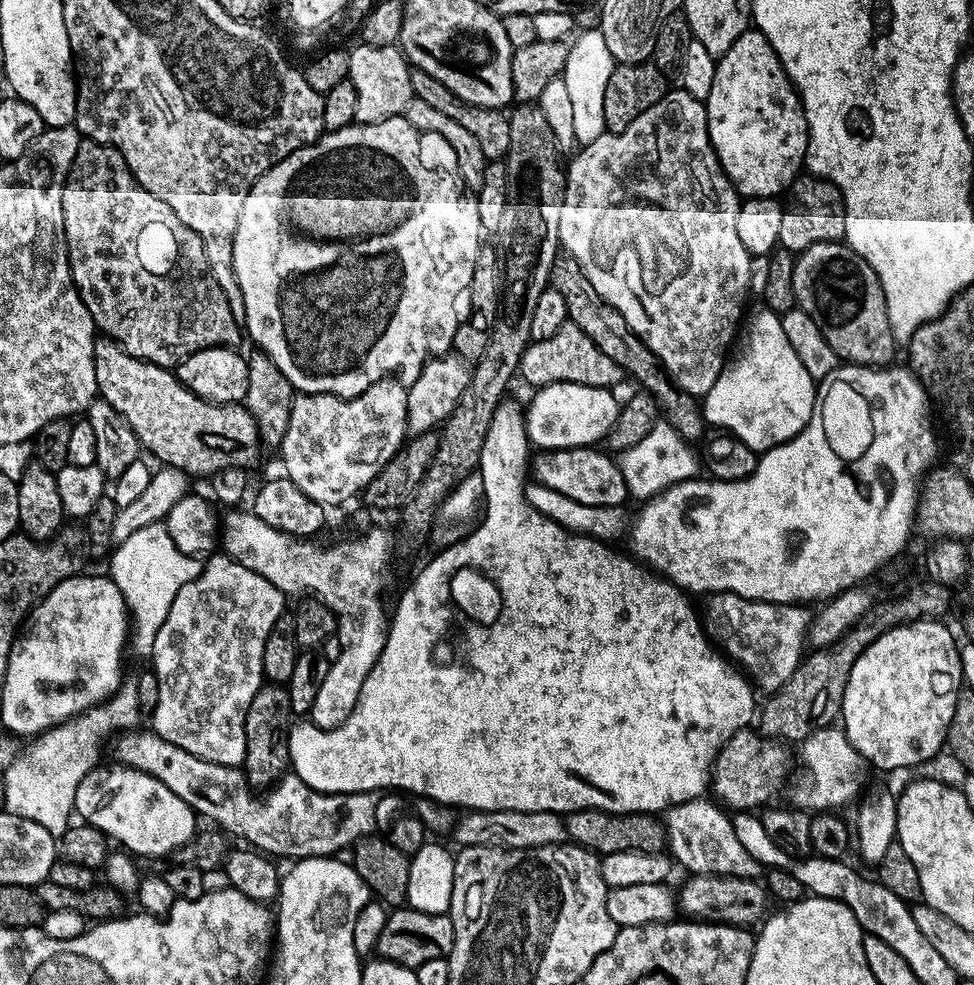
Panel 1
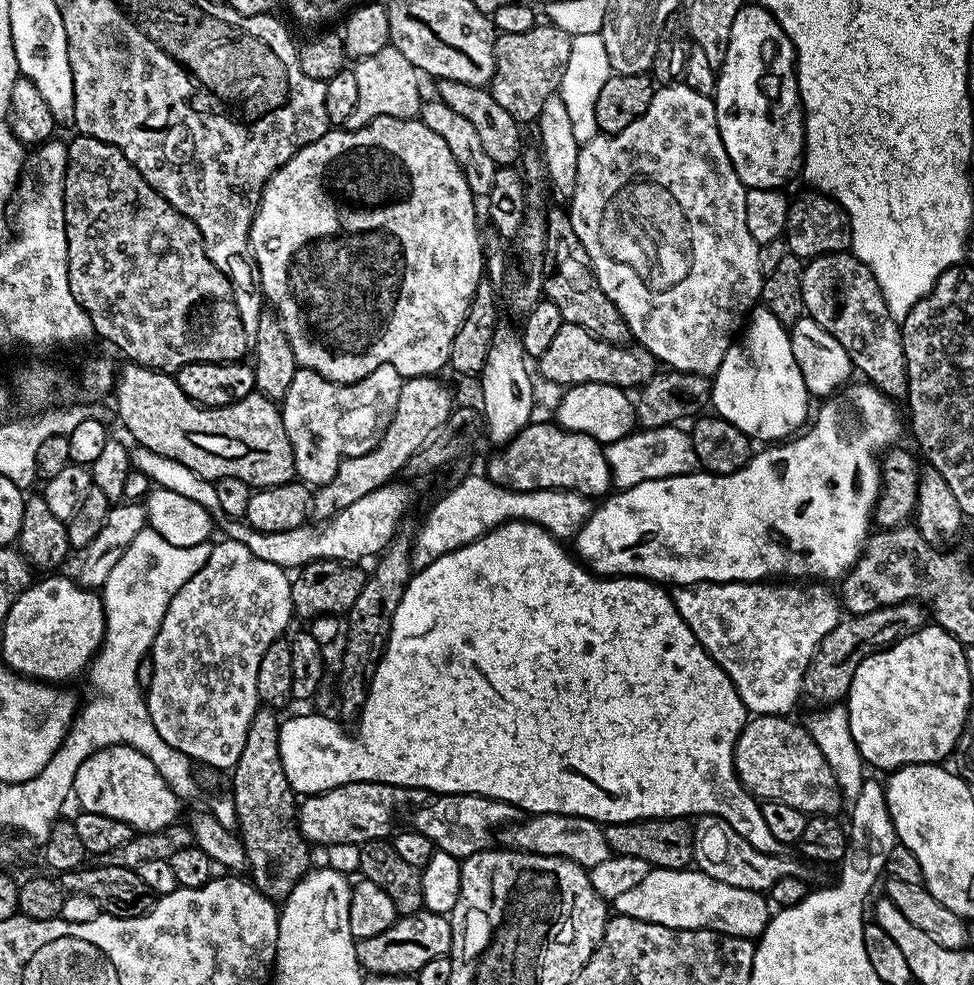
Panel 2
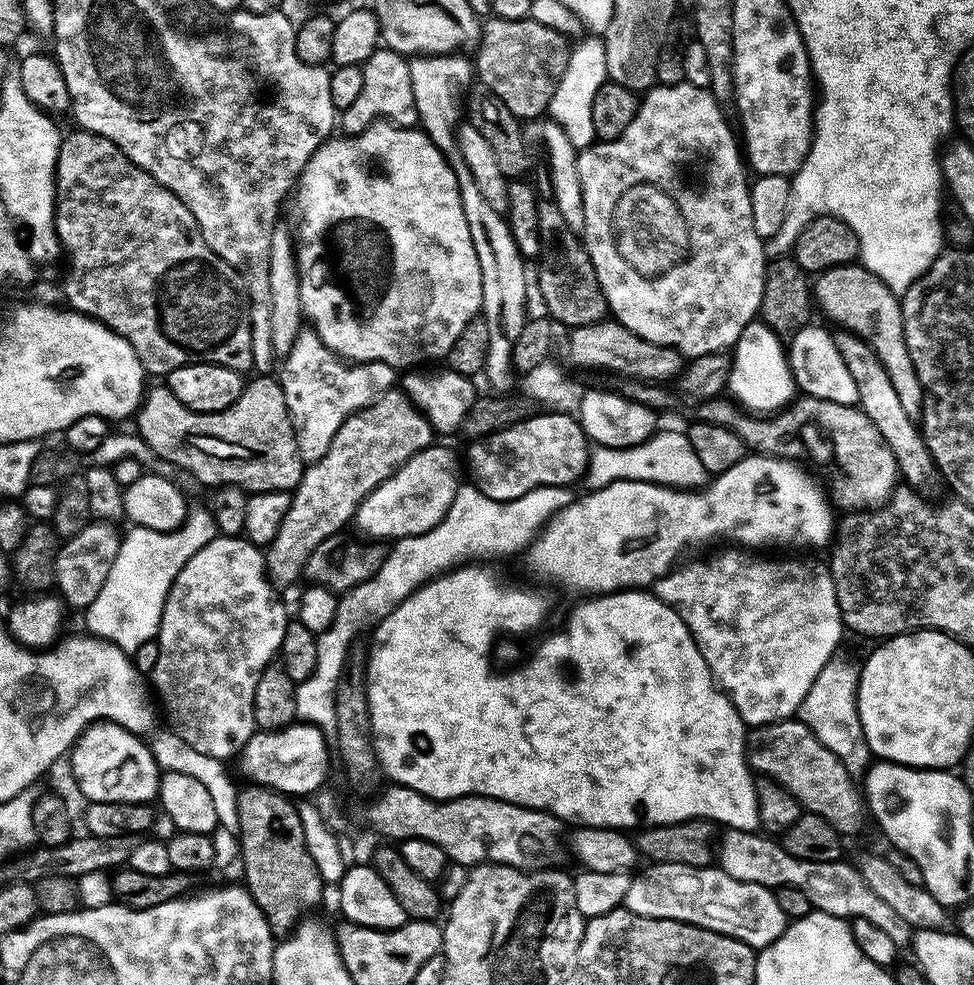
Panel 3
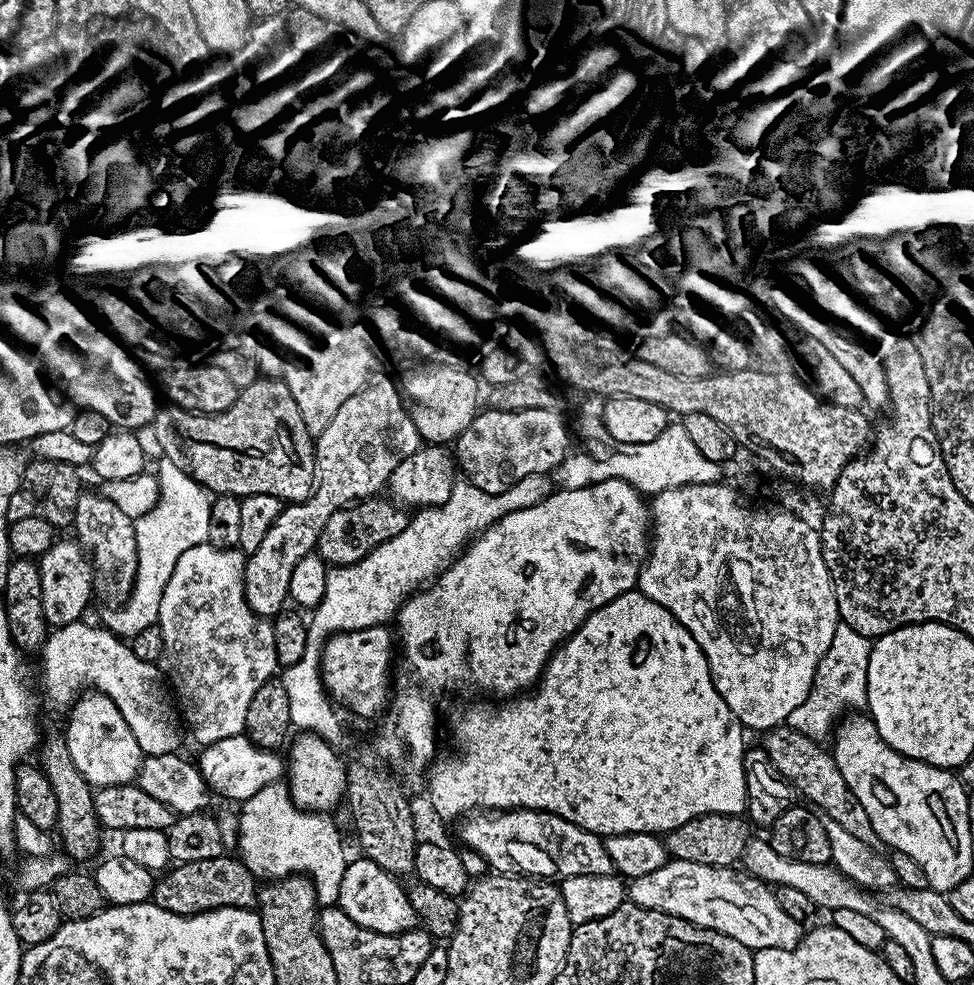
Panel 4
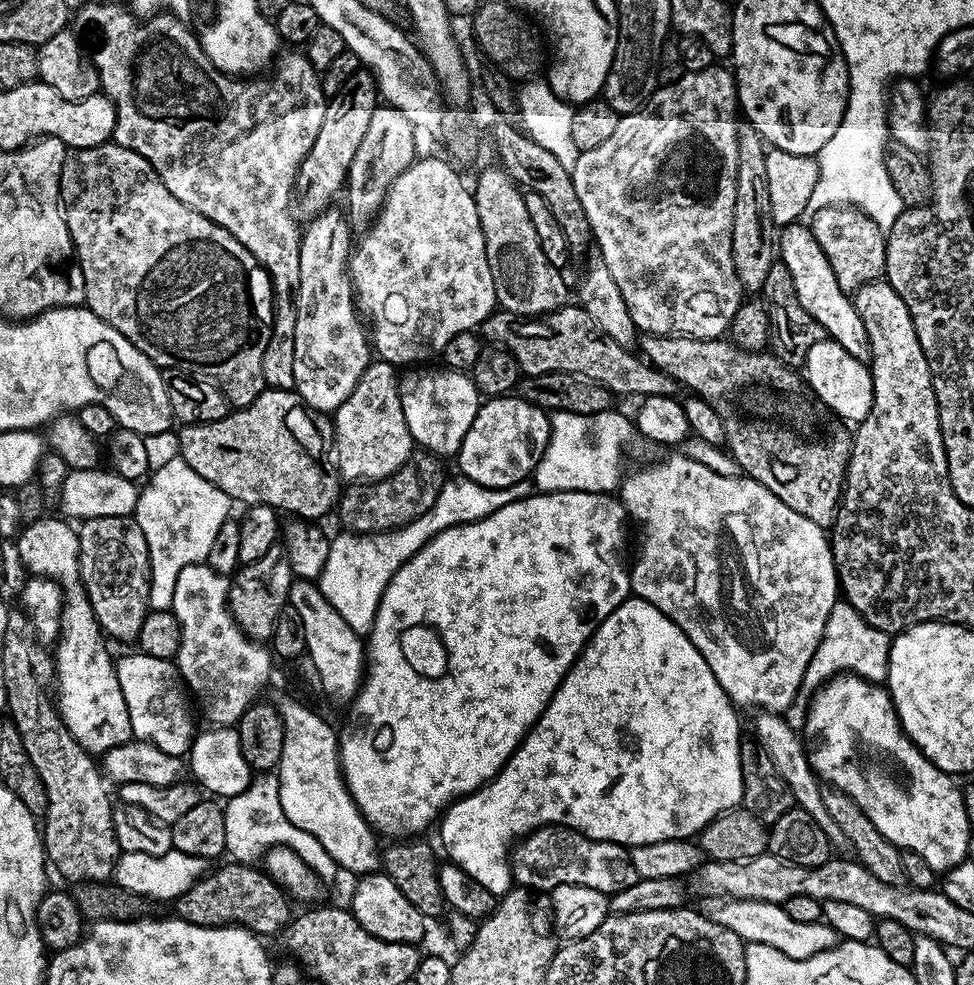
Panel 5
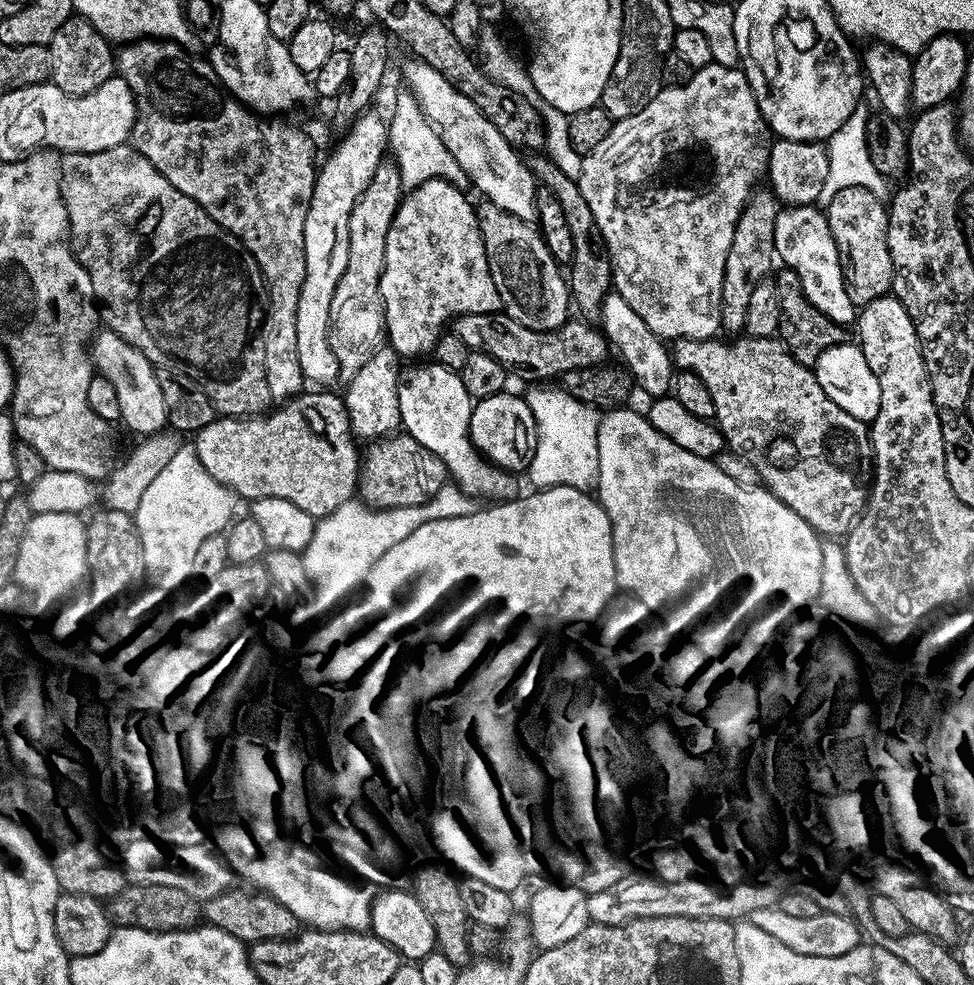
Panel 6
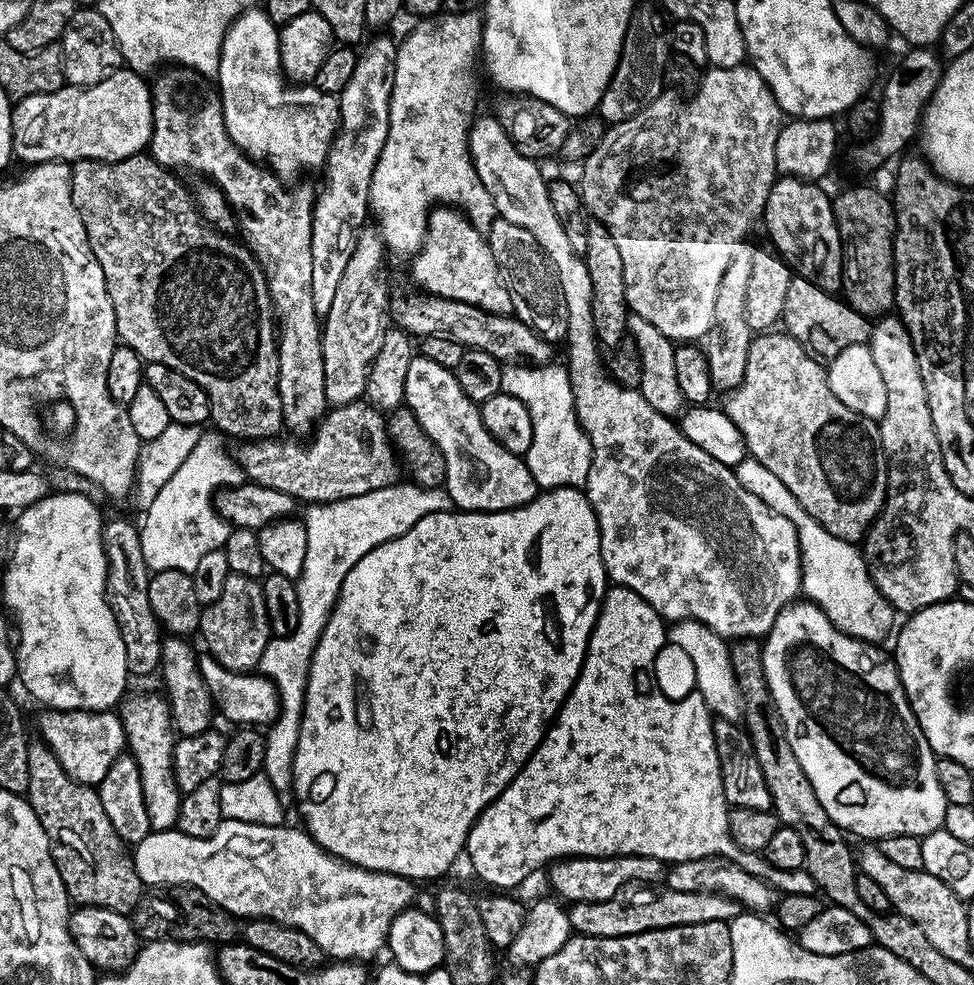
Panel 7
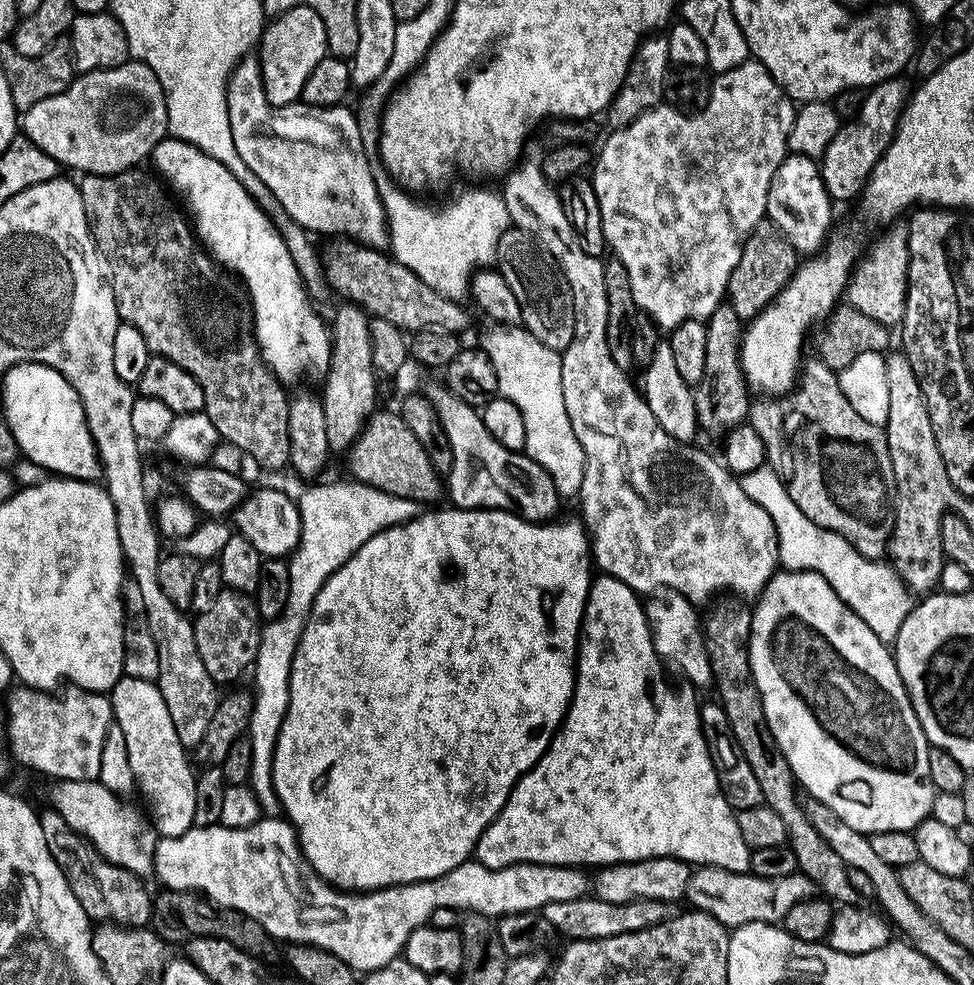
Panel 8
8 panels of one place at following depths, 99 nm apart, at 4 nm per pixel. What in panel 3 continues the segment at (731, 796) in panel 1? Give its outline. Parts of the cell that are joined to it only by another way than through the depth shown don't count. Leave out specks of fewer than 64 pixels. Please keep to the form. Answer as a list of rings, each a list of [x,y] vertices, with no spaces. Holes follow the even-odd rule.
[[[800,719],[775,720],[773,724],[755,725],[746,736],[746,755],[753,773],[769,780],[775,780],[795,800],[800,803],[801,809],[818,814],[838,830],[841,837],[849,838],[864,824],[866,820],[866,801],[858,787],[857,781],[847,772],[844,762],[839,760],[821,744]]]

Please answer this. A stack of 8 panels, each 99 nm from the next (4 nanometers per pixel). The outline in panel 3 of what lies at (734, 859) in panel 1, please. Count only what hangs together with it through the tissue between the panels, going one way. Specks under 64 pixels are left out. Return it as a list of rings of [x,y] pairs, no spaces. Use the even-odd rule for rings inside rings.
[[[729,828],[718,840],[718,867],[730,874],[730,878],[754,882],[763,888],[775,890],[796,887],[806,894],[815,911],[843,916],[849,921],[866,918],[866,922],[874,922],[874,926],[879,926],[898,946],[907,945],[911,941],[913,929],[902,922],[896,911],[883,898],[878,898],[878,894],[874,894],[870,886],[866,886],[855,863],[847,864],[847,859],[844,858],[834,862],[806,862],[802,858],[794,858],[794,854],[786,854],[783,843],[776,841],[775,844],[772,840],[775,839],[759,831],[743,832],[737,828]]]

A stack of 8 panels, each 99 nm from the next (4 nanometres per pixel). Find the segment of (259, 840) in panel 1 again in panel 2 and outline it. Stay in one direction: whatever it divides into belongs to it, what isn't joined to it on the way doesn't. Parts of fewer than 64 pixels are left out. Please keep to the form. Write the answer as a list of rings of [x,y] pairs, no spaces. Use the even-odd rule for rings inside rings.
[[[350,782],[346,786],[332,788],[329,792],[308,794],[298,804],[298,827],[309,845],[327,846],[334,843],[364,845],[368,840],[383,840],[394,832],[392,819],[405,789],[394,784]]]

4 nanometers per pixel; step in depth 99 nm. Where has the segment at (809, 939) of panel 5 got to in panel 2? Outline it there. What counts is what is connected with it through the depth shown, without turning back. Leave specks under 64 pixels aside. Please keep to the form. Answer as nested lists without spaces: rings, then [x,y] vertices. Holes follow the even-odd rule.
[[[652,868],[638,886],[618,894],[614,908],[621,916],[671,928],[705,928],[723,936],[758,938],[770,919],[770,900],[763,892],[726,886],[704,872],[686,868]]]

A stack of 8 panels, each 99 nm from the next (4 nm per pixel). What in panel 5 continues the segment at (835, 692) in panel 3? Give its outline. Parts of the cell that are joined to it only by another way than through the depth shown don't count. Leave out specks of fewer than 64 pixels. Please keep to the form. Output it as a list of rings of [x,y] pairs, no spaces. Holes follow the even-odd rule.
[[[838,600],[834,609],[830,610],[823,636],[819,640],[810,662],[807,663],[795,702],[784,713],[787,724],[797,732],[803,729],[812,695],[815,695],[816,689],[827,683],[833,676],[851,674],[870,680],[872,683],[885,681],[888,674],[890,644],[889,633],[871,627],[847,601]]]

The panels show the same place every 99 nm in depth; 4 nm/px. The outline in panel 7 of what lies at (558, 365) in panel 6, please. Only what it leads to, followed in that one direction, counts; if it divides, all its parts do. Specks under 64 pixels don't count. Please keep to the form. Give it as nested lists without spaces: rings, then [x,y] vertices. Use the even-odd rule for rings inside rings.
[[[415,294],[416,296],[396,296],[390,300],[390,316],[395,327],[407,332],[413,338],[433,336],[434,338],[451,338],[464,349],[477,348],[486,350],[501,365],[530,364],[533,368],[553,363],[553,345],[541,340],[540,335],[530,326],[517,320],[515,315],[499,316],[493,312],[482,310],[478,306],[470,306],[470,302],[458,302],[441,296]]]

